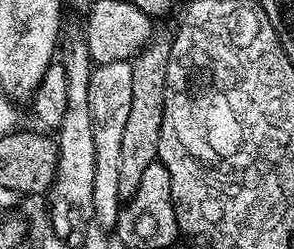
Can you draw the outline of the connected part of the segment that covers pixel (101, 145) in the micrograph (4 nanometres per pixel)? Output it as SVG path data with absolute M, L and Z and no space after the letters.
M109 62L103 66L95 65L90 72L90 79L88 80L88 108L92 116L92 140L96 140L96 177L92 180L92 204L96 208L96 220L101 224L102 229L110 232L117 227L118 212L123 205L124 199L120 196L120 143L124 137L124 128L128 121L128 111L132 109L132 65L130 62Z

